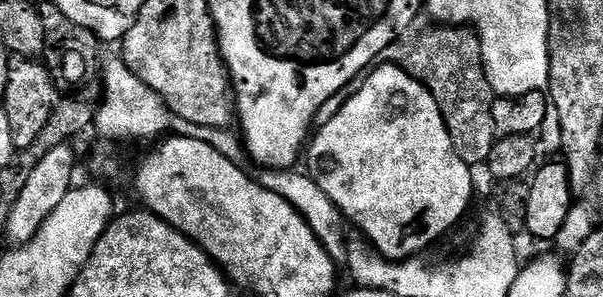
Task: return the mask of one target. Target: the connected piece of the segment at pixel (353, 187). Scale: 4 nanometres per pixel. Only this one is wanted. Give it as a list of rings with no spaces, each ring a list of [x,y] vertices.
[[[389,63],[379,64],[366,79],[367,81],[322,126],[321,124],[317,126],[316,132],[309,138],[308,148],[304,153],[304,165],[306,161],[307,167],[305,168],[308,170],[309,177],[318,184],[320,191],[324,191],[324,195],[328,195],[328,199],[332,199],[332,203],[336,203],[343,218],[349,224],[351,221],[359,229],[355,230],[378,250],[379,255],[390,261],[404,261],[421,254],[418,252],[428,248],[433,241],[440,240],[465,215],[466,208],[469,207],[470,200],[474,197],[474,177],[470,174],[473,172],[471,166],[466,165],[464,159],[460,159],[460,155],[456,155],[452,147],[452,135],[440,115],[440,107],[436,99],[432,99],[432,95],[419,81],[408,76],[399,65]]]

